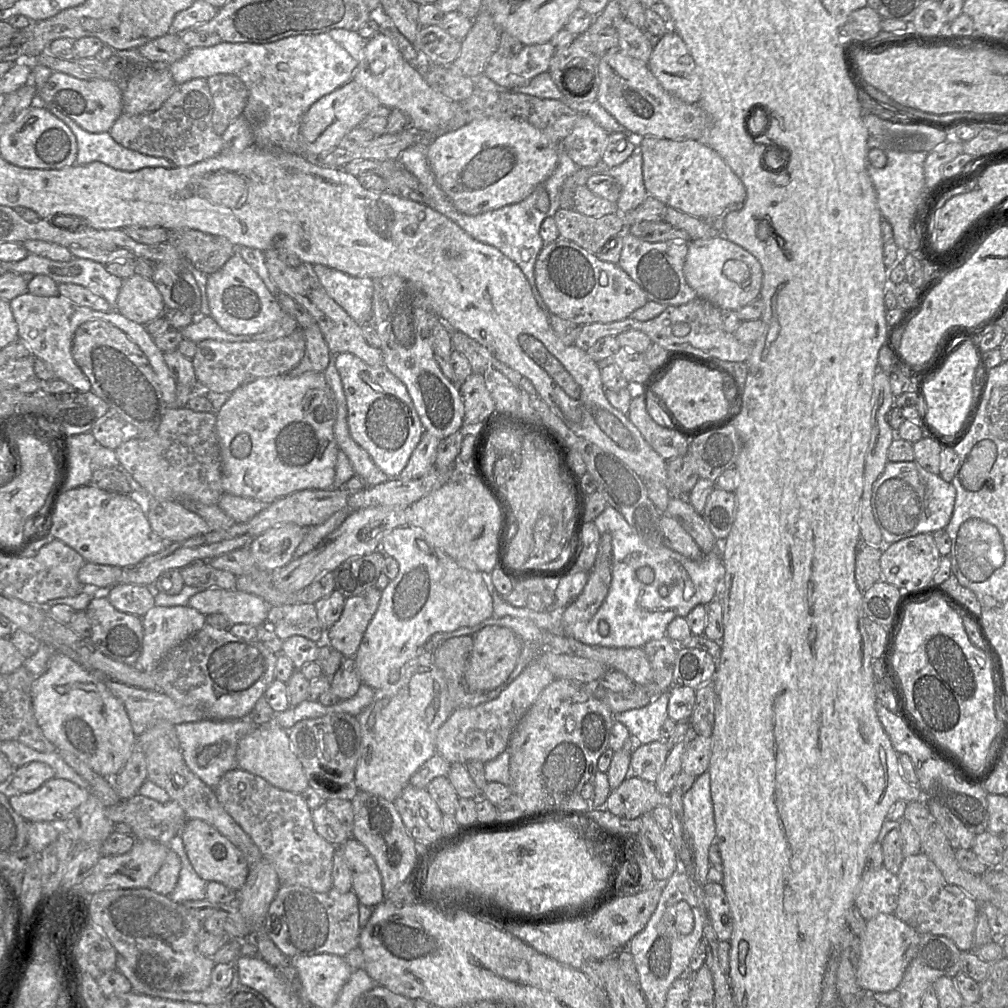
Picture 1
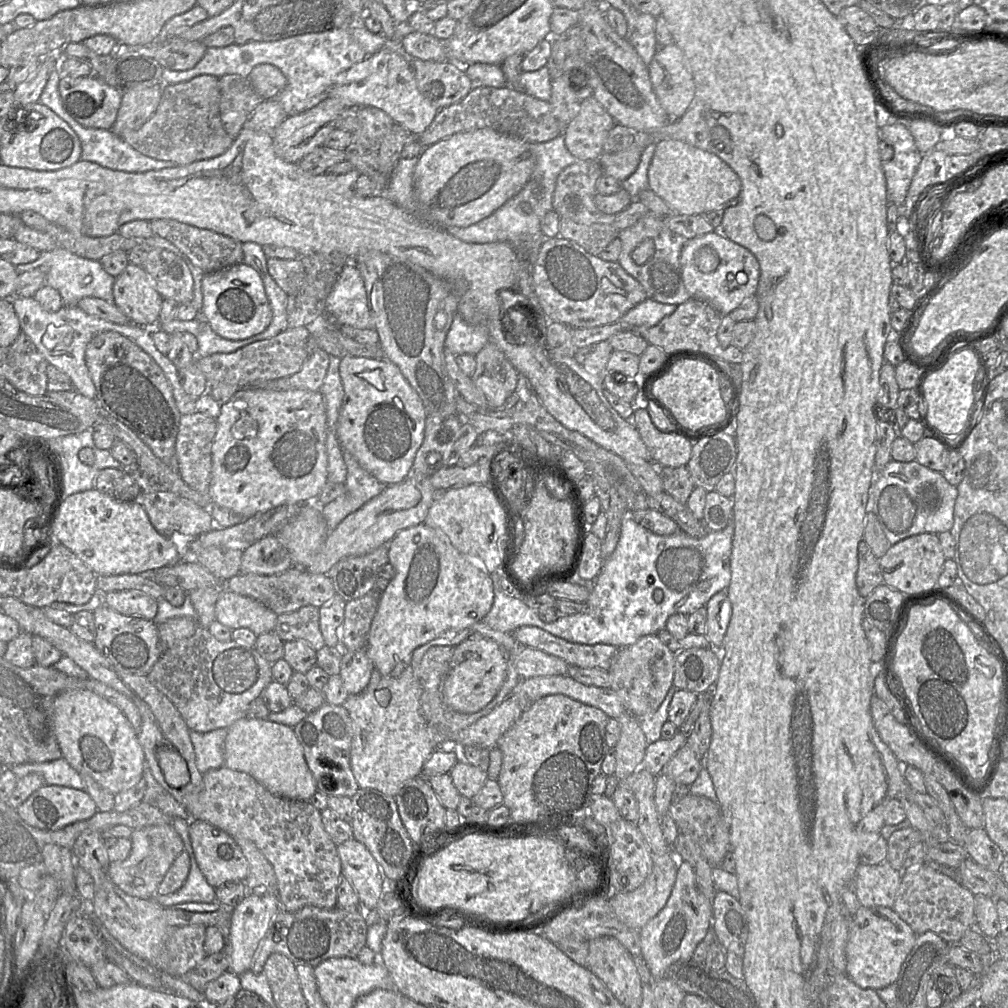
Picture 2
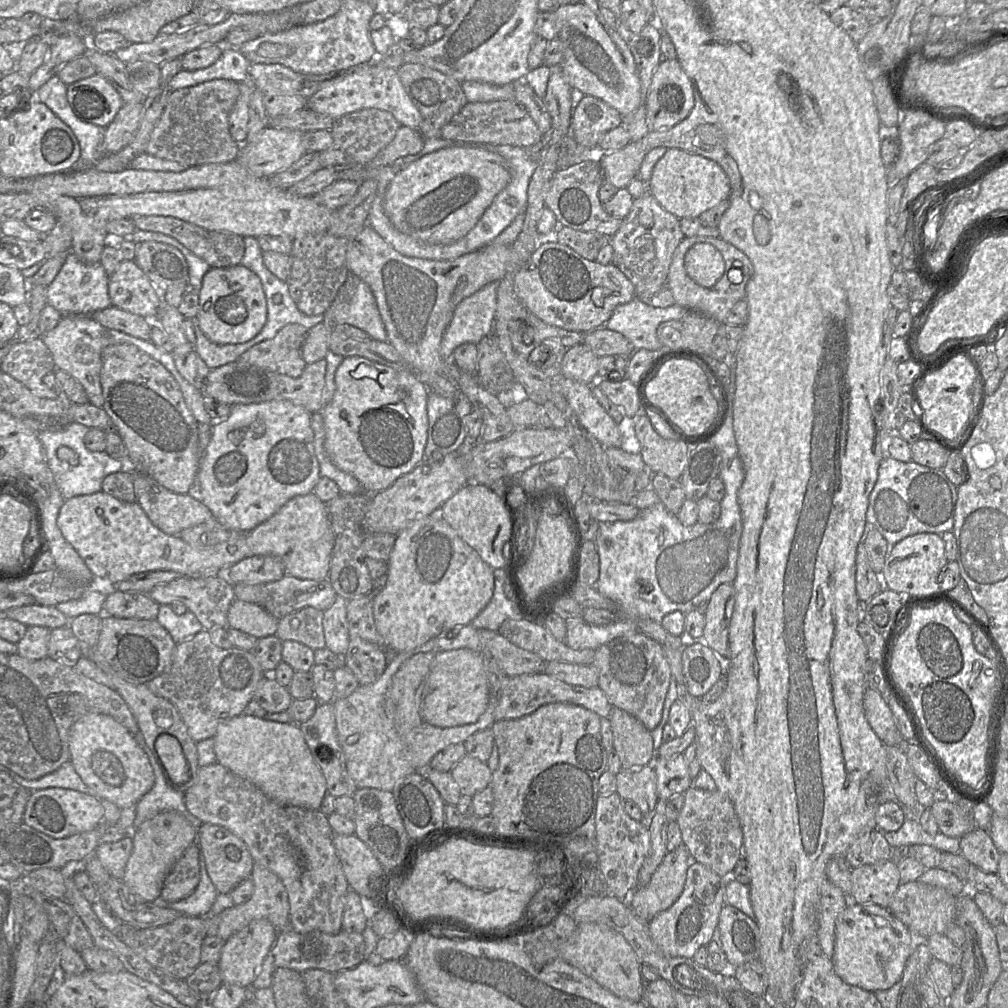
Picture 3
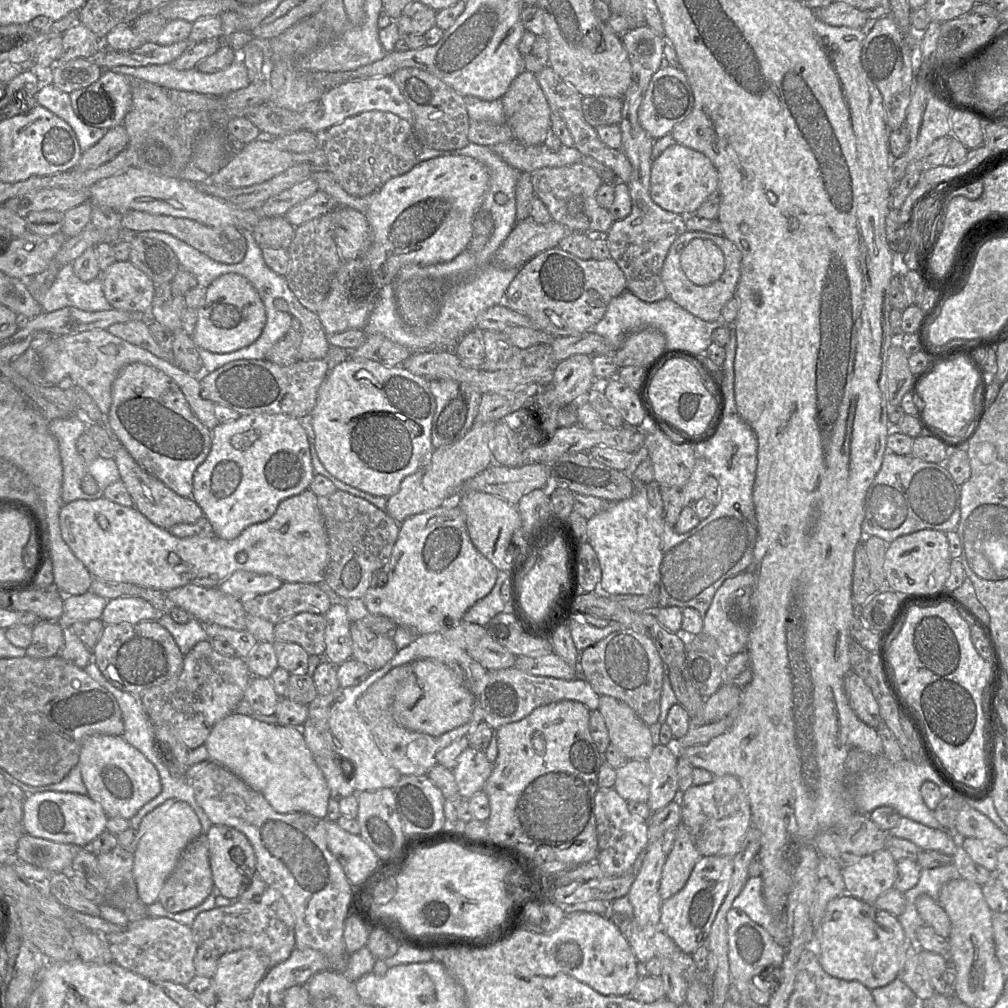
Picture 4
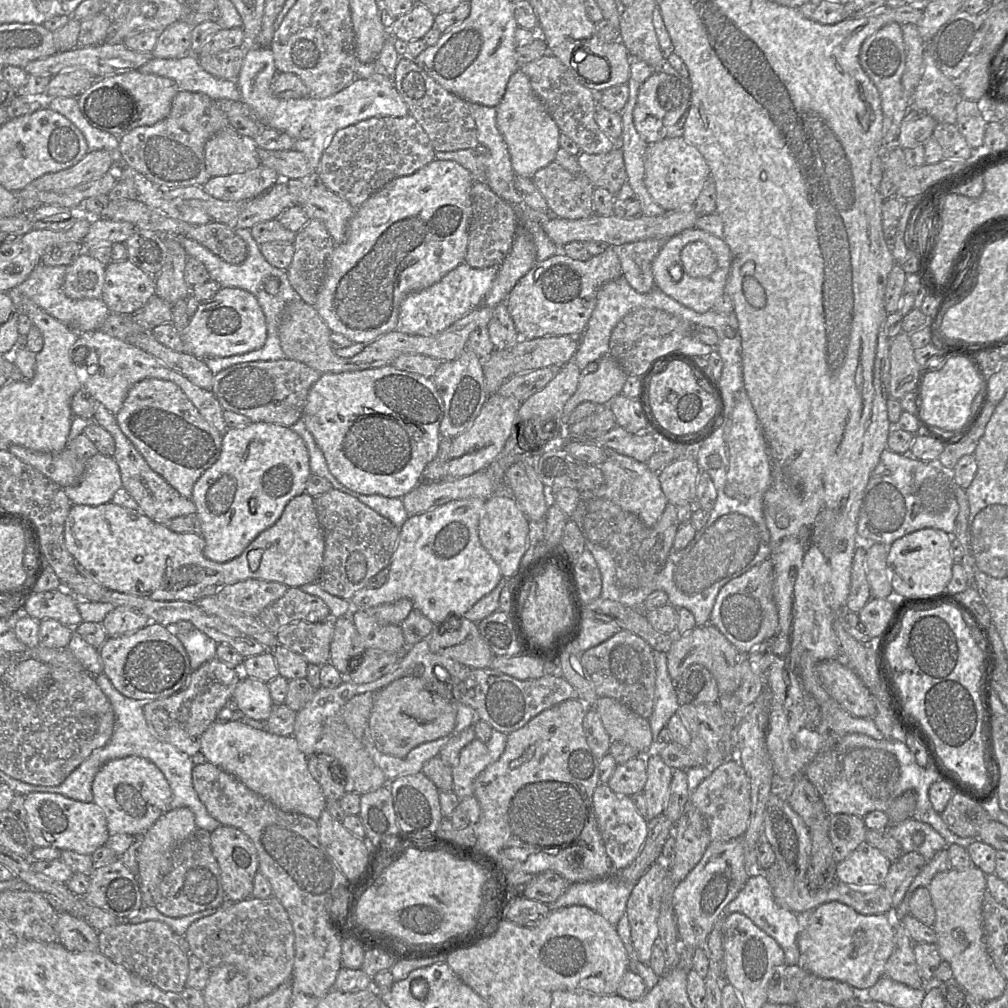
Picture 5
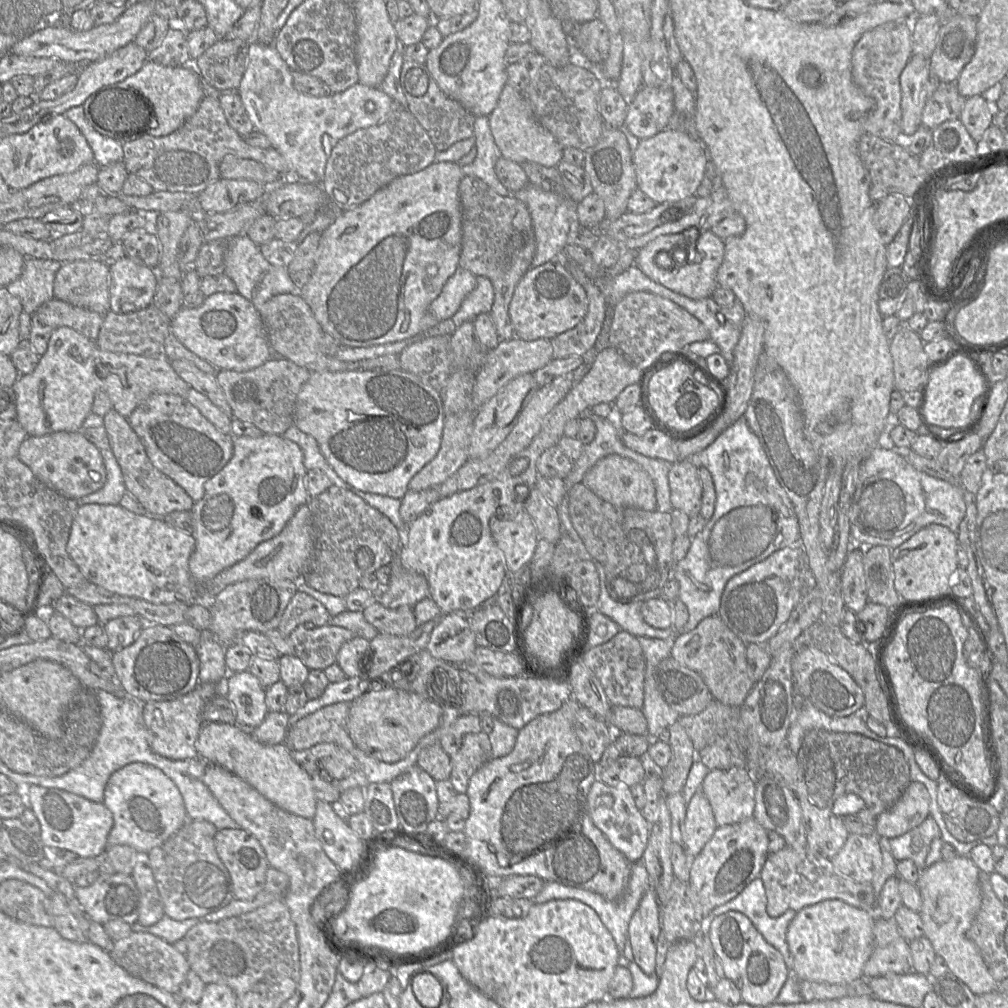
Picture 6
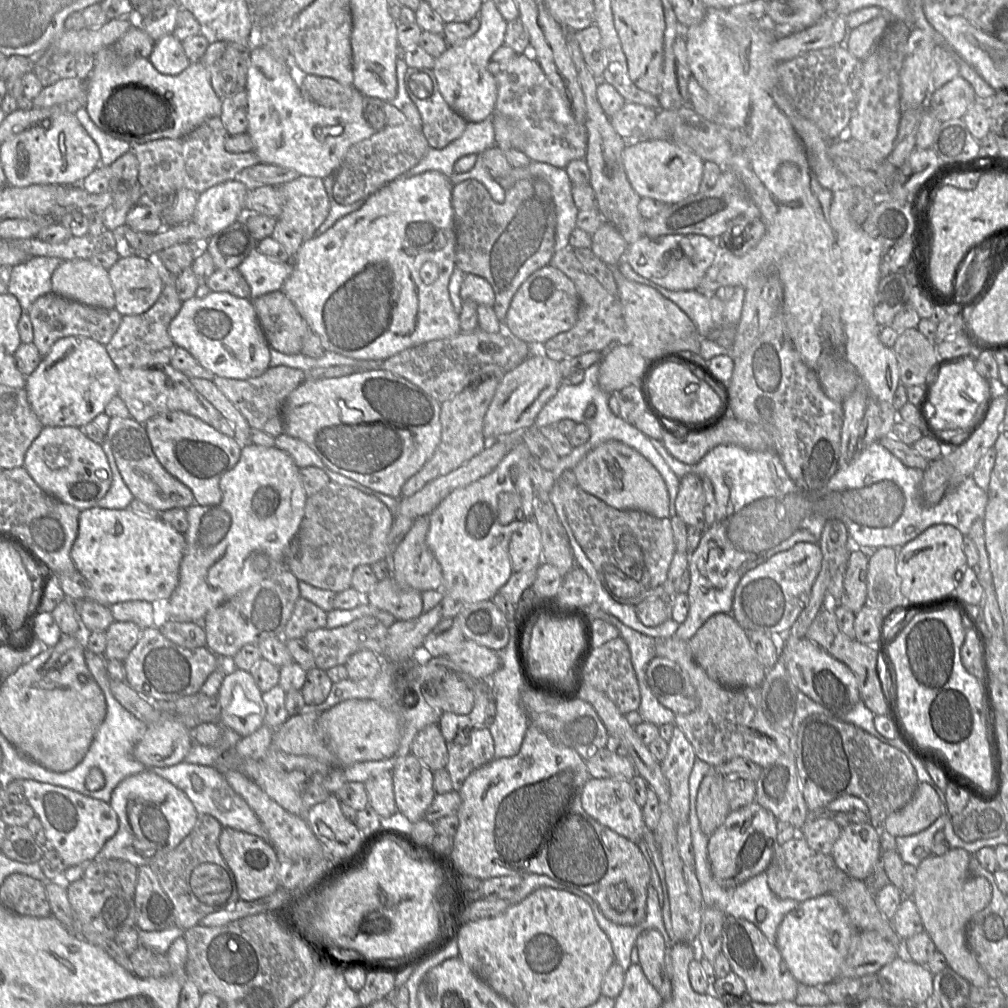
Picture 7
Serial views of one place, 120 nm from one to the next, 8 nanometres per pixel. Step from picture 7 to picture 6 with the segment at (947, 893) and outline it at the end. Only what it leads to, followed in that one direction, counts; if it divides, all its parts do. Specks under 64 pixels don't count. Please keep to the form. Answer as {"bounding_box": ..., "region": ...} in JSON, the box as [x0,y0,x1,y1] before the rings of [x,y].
{"bounding_box":[916,856,998,996],"region":[[[958,856],[951,861],[940,860],[925,867],[916,883],[922,898],[920,916],[924,925],[924,935],[929,939],[936,955],[941,956],[949,970],[963,981],[976,996],[998,988],[998,982],[990,974],[977,946],[969,938],[969,930],[982,903],[979,868],[969,856]]]}

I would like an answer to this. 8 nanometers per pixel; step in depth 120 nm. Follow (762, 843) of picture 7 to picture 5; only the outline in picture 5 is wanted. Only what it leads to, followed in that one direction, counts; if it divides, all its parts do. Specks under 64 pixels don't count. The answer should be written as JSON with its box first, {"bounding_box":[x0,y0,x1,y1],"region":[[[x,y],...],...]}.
{"bounding_box":[673,835,748,950],"region":[[[743,835],[727,842],[710,842],[699,863],[675,886],[673,892],[675,922],[683,950],[705,947],[718,915],[737,896],[748,878]]]}

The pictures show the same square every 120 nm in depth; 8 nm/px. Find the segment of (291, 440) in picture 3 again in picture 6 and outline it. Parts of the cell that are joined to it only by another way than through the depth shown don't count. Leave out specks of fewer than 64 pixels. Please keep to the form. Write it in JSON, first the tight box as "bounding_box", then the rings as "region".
{"bounding_box":[189,434,308,583],"region":[[[263,434],[260,437],[233,438],[233,456],[226,466],[205,485],[205,494],[191,510],[194,518],[195,548],[189,559],[189,570],[198,583],[205,583],[223,570],[245,559],[261,542],[278,535],[296,510],[308,503],[307,470],[301,448],[282,435]]]}

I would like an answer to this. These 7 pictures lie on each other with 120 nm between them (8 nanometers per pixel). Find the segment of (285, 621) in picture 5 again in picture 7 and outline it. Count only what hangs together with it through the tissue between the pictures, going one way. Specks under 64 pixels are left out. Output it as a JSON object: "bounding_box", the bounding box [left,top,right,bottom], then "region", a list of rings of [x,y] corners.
{"bounding_box":[282,597,327,640],"region":[[[299,597],[284,628],[282,638],[284,640],[303,639],[308,632],[325,628],[326,622],[327,612],[311,601]]]}

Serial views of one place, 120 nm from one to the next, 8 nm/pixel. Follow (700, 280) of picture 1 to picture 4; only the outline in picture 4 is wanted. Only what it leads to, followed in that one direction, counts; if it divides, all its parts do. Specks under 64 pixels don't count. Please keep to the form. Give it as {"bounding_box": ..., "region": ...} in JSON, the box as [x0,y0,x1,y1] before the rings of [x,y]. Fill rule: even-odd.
{"bounding_box":[661,230,742,322],"region":[[[685,230],[675,239],[668,250],[661,271],[661,279],[667,291],[668,298],[697,318],[706,322],[713,322],[721,320],[721,311],[723,307],[729,300],[735,297],[736,287],[741,275],[741,261],[742,254],[740,251],[723,235],[718,236],[701,231]],[[694,239],[705,239],[712,241],[722,251],[724,256],[725,269],[722,275],[717,281],[706,286],[694,285],[687,279],[681,268],[680,257],[682,250],[690,241]]]}

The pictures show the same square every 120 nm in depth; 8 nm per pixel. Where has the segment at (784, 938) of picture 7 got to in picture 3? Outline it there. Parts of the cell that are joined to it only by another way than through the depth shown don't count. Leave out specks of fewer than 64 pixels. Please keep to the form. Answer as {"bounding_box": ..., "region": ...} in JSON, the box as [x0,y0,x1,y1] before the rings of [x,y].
{"bounding_box":[831,900,916,992],"region":[[[850,900],[836,919],[831,961],[835,973],[845,983],[870,992],[887,990],[901,981],[916,941],[909,929],[887,908]]]}

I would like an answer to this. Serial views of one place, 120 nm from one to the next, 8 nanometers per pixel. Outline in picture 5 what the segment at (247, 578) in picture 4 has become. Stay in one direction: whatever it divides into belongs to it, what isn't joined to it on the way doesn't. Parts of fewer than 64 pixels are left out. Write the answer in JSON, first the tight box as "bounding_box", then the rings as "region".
{"bounding_box":[215,579,287,617],"region":[[[247,579],[224,586],[215,597],[235,613],[257,617],[266,607],[280,599],[287,589],[283,583]]]}

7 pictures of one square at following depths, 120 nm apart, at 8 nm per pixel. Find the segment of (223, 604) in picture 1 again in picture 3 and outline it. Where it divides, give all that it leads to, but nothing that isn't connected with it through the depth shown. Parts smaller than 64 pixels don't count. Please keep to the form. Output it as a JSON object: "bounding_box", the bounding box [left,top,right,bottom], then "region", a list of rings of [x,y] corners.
{"bounding_box":[228,599,278,638],"region":[[[235,599],[228,611],[228,626],[257,638],[276,635],[278,622],[261,606]]]}

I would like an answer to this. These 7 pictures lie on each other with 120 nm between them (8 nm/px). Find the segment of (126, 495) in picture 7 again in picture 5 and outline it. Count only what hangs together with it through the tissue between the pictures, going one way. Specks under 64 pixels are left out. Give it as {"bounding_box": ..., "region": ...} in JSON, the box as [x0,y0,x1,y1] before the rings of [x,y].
{"bounding_box":[63,453,122,506],"region":[[[97,453],[86,460],[82,480],[76,486],[63,487],[64,492],[74,505],[99,506],[112,502],[115,492],[122,487],[119,467],[113,457]]]}

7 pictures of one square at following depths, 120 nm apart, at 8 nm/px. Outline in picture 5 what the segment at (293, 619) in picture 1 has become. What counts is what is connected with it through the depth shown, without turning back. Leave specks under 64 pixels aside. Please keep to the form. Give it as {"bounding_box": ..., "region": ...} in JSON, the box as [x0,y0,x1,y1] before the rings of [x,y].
{"bounding_box":[276,617,335,666],"region":[[[330,617],[322,622],[300,620],[290,623],[276,633],[277,644],[300,654],[308,664],[322,666],[329,663],[335,619]]]}

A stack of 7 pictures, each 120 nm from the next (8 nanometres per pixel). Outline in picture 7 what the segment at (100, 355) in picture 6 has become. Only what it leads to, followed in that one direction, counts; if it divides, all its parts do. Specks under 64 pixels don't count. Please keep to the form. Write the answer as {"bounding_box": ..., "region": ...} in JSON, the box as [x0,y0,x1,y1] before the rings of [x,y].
{"bounding_box":[117,364,235,437],"region":[[[171,364],[152,368],[120,369],[119,375],[120,386],[117,395],[127,406],[130,416],[140,424],[144,425],[150,418],[163,413],[182,411],[199,418],[229,437],[235,437],[233,425],[195,389],[188,376]]]}

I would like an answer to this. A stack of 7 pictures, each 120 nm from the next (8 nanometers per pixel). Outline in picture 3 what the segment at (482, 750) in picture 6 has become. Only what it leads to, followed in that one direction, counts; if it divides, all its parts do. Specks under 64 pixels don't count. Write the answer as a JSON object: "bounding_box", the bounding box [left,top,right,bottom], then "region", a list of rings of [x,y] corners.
{"bounding_box":[451,755,493,797],"region":[[[465,755],[451,770],[454,781],[463,796],[473,797],[476,793],[490,786],[493,772],[487,763]]]}

